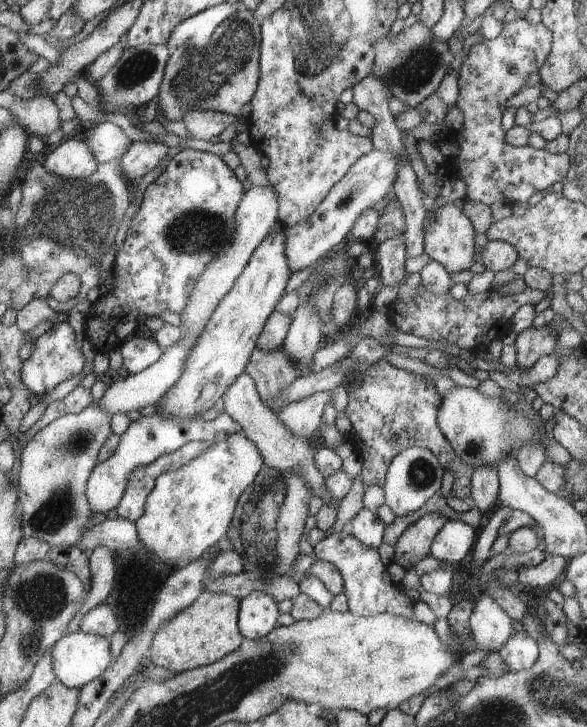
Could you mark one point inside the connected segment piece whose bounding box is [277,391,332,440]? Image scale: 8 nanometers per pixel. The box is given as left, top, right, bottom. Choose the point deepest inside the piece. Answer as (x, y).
(303, 418)

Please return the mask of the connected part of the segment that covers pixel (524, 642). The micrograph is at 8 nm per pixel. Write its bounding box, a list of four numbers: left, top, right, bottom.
[498,630,539,671]

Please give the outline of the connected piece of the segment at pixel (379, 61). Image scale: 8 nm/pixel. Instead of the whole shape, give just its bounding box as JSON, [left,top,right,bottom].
[370,21,453,109]

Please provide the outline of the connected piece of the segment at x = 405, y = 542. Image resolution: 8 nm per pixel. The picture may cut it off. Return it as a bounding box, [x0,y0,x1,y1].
[393,512,448,570]

